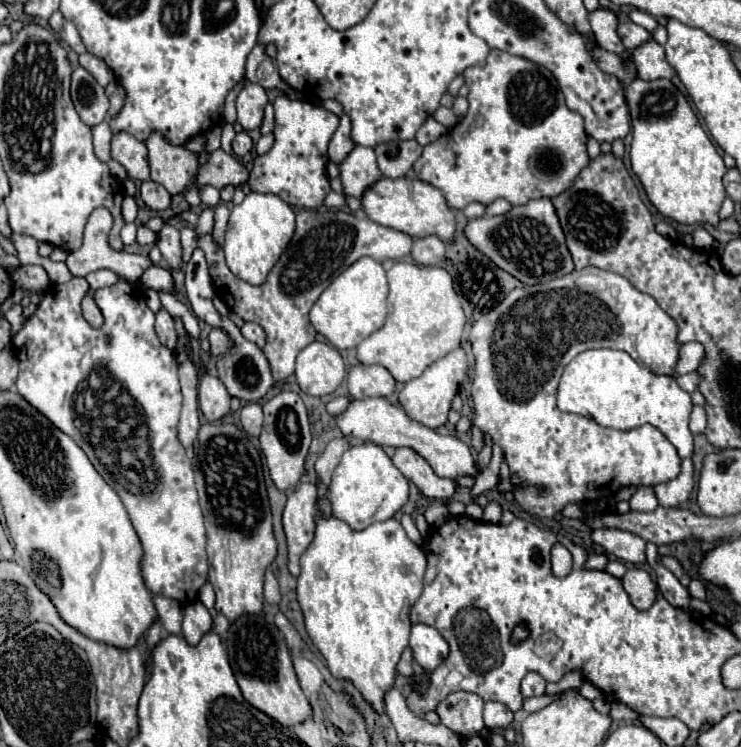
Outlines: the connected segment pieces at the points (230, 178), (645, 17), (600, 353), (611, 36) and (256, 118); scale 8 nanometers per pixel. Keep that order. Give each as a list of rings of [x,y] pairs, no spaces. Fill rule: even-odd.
[[[221,148],[211,152],[211,158],[197,172],[197,182],[201,186],[211,184],[219,190],[227,184],[231,186],[245,184],[247,180],[249,180],[249,170],[233,154],[227,154]]]
[[[631,10],[629,12],[629,20],[635,22],[635,24],[639,24],[639,26],[643,26],[649,32],[653,32],[657,28],[657,20],[651,14],[643,12],[643,10]]]
[[[591,348],[577,354],[565,366],[561,376],[557,406],[563,412],[589,416],[597,424],[617,430],[653,424],[671,440],[681,458],[693,456],[693,434],[689,432],[689,414],[693,408],[691,396],[677,386],[673,376],[653,374],[623,350]]]
[[[597,8],[593,12],[587,14],[587,20],[591,24],[591,30],[593,30],[593,36],[597,40],[597,44],[603,48],[603,50],[609,50],[609,52],[615,52],[623,58],[629,56],[629,52],[623,48],[619,36],[617,36],[617,14],[611,10],[611,8]]]
[[[247,82],[237,96],[237,122],[243,126],[245,132],[261,126],[265,106],[267,106],[265,88],[261,88],[259,84]]]

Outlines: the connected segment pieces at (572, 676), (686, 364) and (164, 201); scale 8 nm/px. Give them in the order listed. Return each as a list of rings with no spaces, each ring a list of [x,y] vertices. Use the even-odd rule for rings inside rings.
[[[573,670],[569,674],[565,674],[559,682],[547,682],[545,686],[545,694],[551,696],[551,694],[557,694],[557,692],[563,692],[563,690],[571,690],[571,688],[581,688],[583,684],[583,674],[579,670]]]
[[[699,342],[681,344],[679,346],[679,360],[677,360],[677,368],[673,370],[673,376],[677,378],[681,374],[689,374],[689,372],[697,370],[703,356],[705,356],[705,348]]]
[[[145,180],[139,188],[139,196],[145,202],[145,206],[149,206],[151,210],[165,210],[171,204],[171,194],[165,192],[165,188],[153,180]]]

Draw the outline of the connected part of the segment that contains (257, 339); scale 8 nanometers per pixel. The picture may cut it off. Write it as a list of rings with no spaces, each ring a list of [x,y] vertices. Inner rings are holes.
[[[245,322],[243,328],[241,328],[241,334],[243,334],[249,342],[257,344],[259,348],[265,346],[265,332],[263,332],[263,328],[261,328],[259,324],[255,324],[255,322]]]

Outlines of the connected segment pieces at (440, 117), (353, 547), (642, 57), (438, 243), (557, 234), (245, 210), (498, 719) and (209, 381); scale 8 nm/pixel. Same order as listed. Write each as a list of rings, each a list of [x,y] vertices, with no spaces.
[[[443,106],[437,108],[437,112],[433,114],[433,118],[435,118],[437,122],[441,122],[443,126],[447,126],[447,128],[453,128],[453,124],[457,124],[457,116],[453,114],[453,110],[443,108]]]
[[[315,504],[315,510],[315,538],[301,556],[301,574],[297,576],[297,600],[305,616],[305,628],[311,642],[327,660],[331,674],[351,680],[363,698],[381,714],[385,710],[383,696],[395,684],[395,666],[409,644],[409,612],[421,596],[427,560],[423,550],[407,538],[397,518],[375,522],[365,530],[351,530],[349,524],[335,516],[323,518],[319,504]]]
[[[649,40],[647,44],[635,48],[631,56],[635,60],[639,78],[643,80],[657,80],[657,78],[671,80],[675,76],[675,70],[665,60],[663,46],[659,46],[655,40]]]
[[[425,236],[425,238],[415,238],[411,256],[415,262],[423,266],[435,266],[441,262],[445,254],[445,242],[439,236]]]
[[[549,198],[529,200],[529,204],[513,206],[507,216],[483,216],[467,220],[463,232],[481,254],[489,256],[501,270],[509,272],[525,286],[549,282],[573,272],[571,254]]]
[[[249,192],[239,206],[231,208],[231,218],[225,230],[223,250],[229,270],[241,280],[259,286],[265,282],[269,270],[279,260],[295,232],[295,212],[287,202],[275,194]]]
[[[485,702],[485,726],[493,728],[507,728],[513,722],[513,712],[505,708],[501,702]]]
[[[205,374],[199,384],[199,408],[205,414],[205,418],[209,422],[221,420],[231,410],[229,402],[231,402],[231,396],[225,384],[221,384],[217,376]]]

